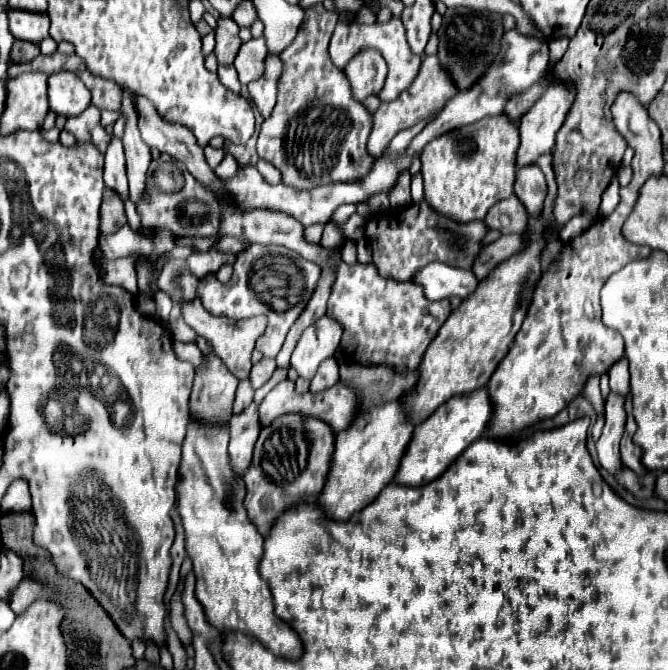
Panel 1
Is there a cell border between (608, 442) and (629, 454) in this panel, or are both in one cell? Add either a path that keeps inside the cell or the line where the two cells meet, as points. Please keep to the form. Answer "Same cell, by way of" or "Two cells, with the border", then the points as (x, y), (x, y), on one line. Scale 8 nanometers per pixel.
Two cells, with the border (623, 467), (620, 458), (619, 445), (623, 433), (625, 431), (625, 418), (627, 413)

